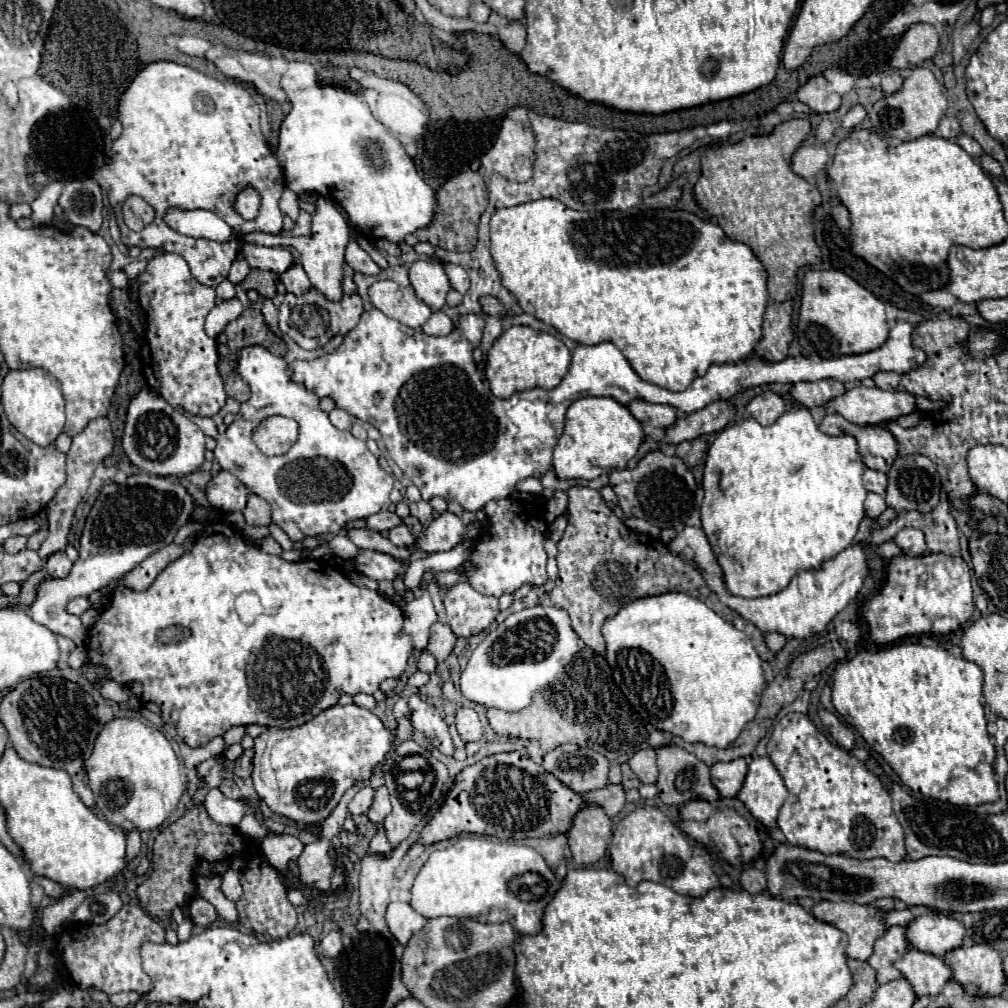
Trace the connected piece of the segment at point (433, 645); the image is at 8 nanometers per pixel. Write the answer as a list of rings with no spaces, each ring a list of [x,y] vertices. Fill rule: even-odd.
[[[435,622],[435,624],[431,626],[429,644],[427,644],[425,650],[427,650],[437,662],[443,662],[443,660],[451,654],[455,642],[457,642],[457,638],[455,638],[455,634],[451,632],[451,628],[447,628],[447,626],[441,624],[441,622]]]

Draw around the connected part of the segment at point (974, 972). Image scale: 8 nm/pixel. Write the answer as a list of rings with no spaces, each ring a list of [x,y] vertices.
[[[971,944],[971,946],[959,946],[953,948],[943,956],[945,964],[953,970],[953,980],[963,986],[965,992],[975,996],[995,996],[1007,990],[1003,966],[1001,966],[1001,954],[989,948],[987,944]]]

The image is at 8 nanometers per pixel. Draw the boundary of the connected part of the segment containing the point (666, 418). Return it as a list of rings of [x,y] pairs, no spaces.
[[[635,398],[627,404],[631,408],[631,414],[643,424],[643,426],[653,426],[653,428],[667,428],[675,422],[675,408],[673,406],[663,406],[663,404],[651,404],[641,398]]]

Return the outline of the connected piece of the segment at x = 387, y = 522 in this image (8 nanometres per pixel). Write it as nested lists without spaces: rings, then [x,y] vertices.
[[[377,512],[375,516],[367,516],[365,520],[365,526],[373,532],[387,532],[397,524],[401,524],[401,520],[393,512]]]

